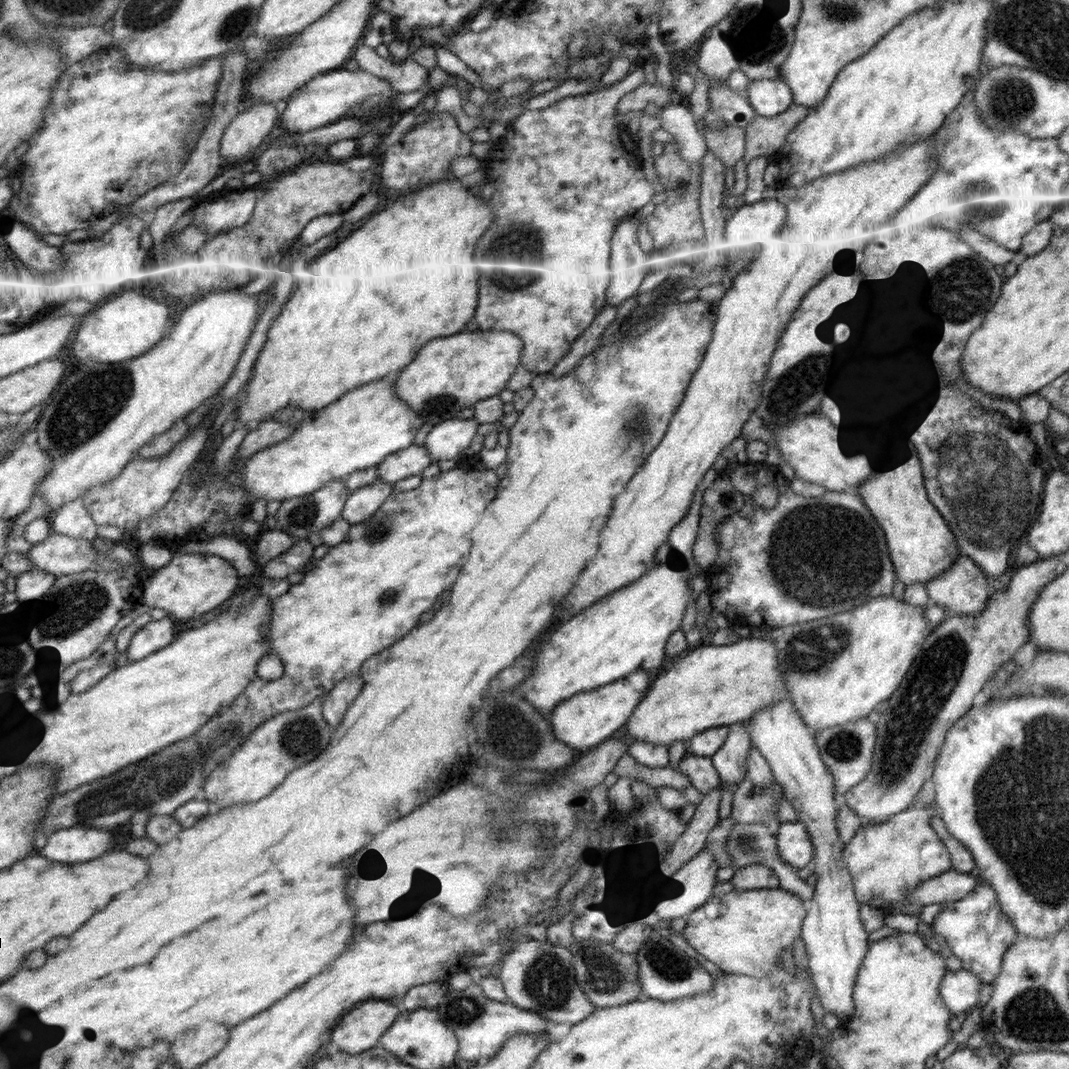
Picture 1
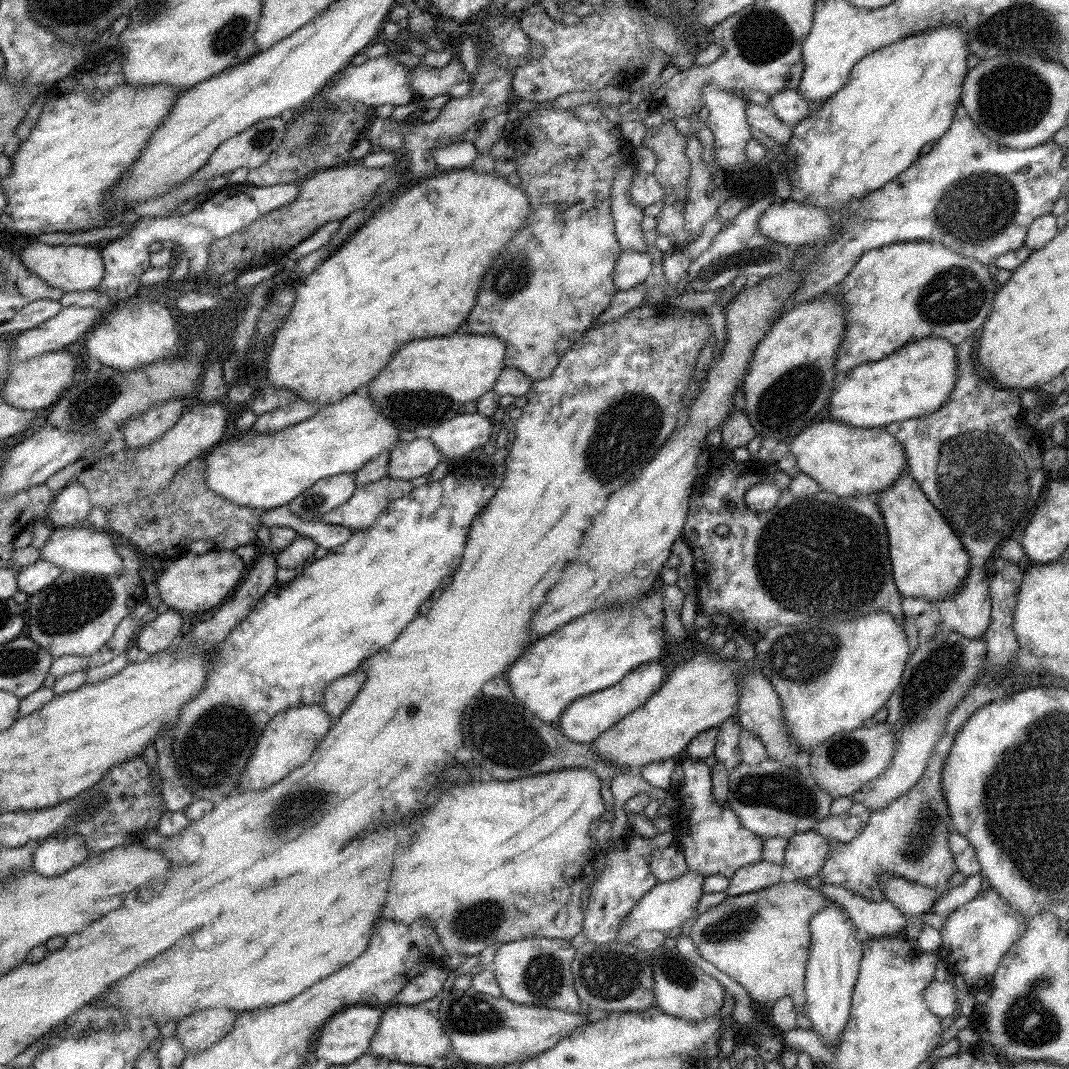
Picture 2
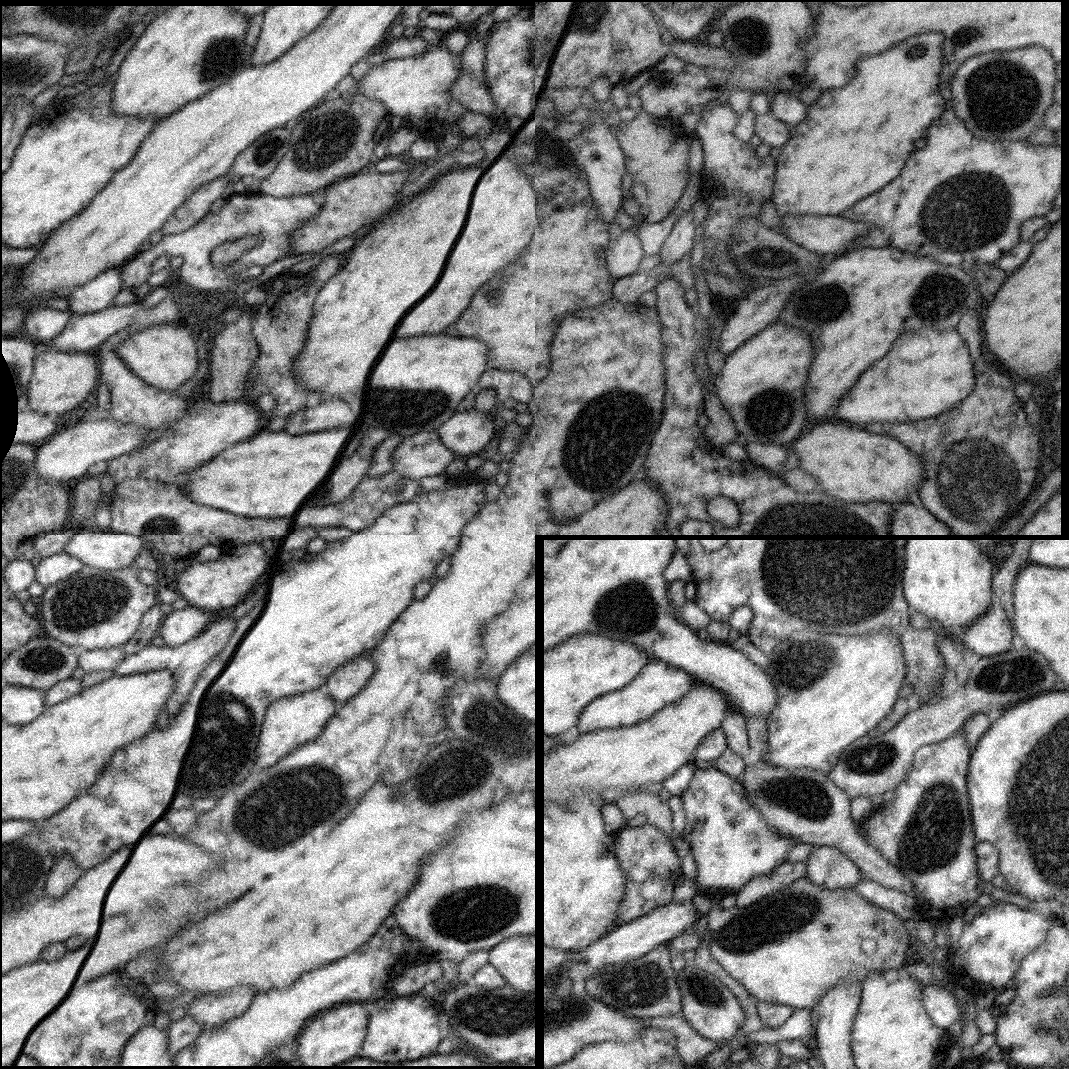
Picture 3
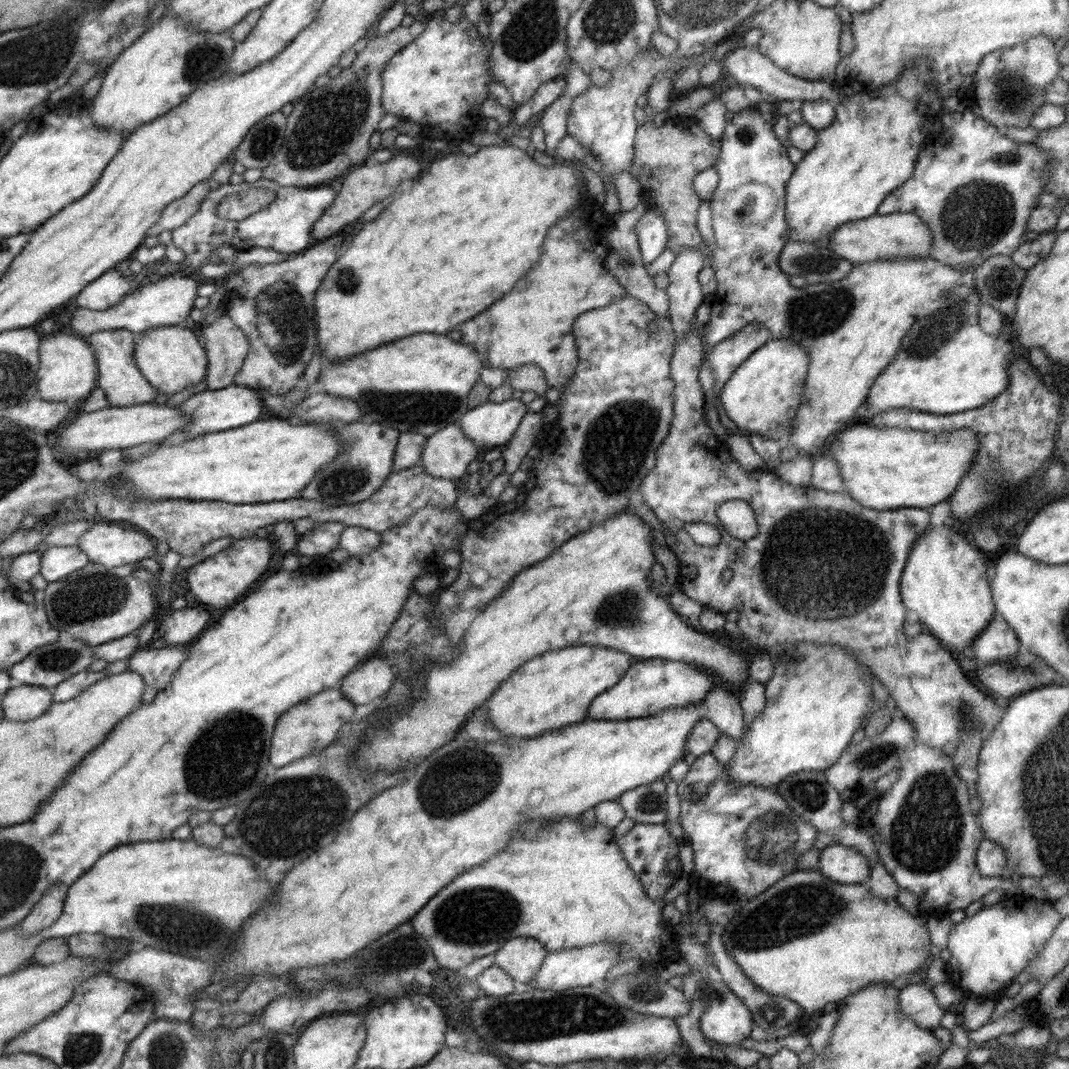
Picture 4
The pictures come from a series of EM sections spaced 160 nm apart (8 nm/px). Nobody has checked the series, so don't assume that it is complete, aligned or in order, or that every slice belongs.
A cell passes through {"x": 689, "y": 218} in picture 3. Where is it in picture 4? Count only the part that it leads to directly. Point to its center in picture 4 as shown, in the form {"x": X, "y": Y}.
{"x": 684, "y": 290}

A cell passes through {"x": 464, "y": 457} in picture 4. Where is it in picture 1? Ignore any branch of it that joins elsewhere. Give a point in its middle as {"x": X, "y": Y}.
{"x": 414, "y": 461}

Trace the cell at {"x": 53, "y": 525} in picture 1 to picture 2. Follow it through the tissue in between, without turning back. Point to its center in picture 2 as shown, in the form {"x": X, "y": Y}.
{"x": 71, "y": 505}

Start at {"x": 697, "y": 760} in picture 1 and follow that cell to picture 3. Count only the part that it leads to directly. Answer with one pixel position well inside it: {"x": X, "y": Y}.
{"x": 731, "y": 844}

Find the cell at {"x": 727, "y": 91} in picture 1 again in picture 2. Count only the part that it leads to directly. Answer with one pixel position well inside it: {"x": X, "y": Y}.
{"x": 759, "y": 117}

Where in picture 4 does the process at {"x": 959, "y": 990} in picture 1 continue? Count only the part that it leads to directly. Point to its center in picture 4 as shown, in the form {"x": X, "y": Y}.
{"x": 916, "y": 1001}

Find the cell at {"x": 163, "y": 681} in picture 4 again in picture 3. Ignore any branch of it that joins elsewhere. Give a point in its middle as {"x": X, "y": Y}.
{"x": 186, "y": 662}

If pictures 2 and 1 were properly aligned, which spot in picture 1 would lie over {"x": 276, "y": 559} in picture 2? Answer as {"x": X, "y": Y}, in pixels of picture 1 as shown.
{"x": 281, "y": 559}

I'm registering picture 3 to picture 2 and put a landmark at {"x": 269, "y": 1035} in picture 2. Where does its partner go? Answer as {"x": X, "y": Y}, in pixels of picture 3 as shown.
{"x": 266, "y": 1029}

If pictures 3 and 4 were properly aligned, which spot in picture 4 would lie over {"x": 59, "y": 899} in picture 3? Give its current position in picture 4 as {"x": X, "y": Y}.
{"x": 50, "y": 899}

